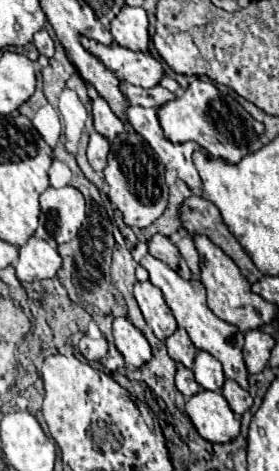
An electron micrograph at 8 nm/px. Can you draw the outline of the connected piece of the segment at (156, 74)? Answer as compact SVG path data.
M80 35L80 43L88 53L98 57L106 69L110 69L118 79L126 83L140 87L154 87L160 83L164 75L162 65L150 53L132 51L118 43L102 45L84 35Z

